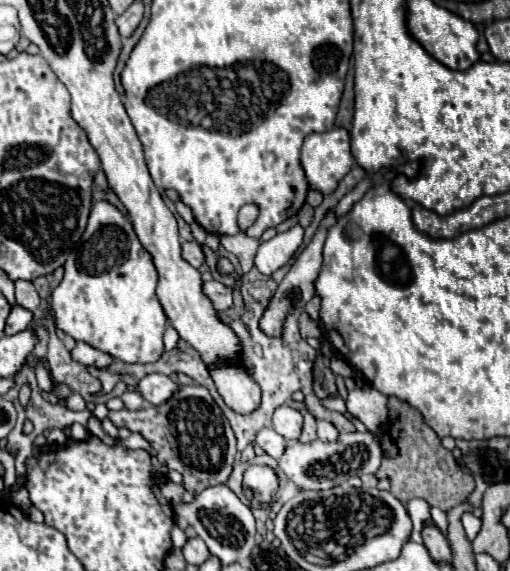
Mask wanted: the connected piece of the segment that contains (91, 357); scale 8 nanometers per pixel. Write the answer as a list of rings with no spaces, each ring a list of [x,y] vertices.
[[[76,343],[74,349],[72,349],[72,359],[82,363],[82,365],[90,365],[90,367],[96,367],[96,369],[104,369],[112,363],[112,357],[104,351],[98,351],[86,343]]]

